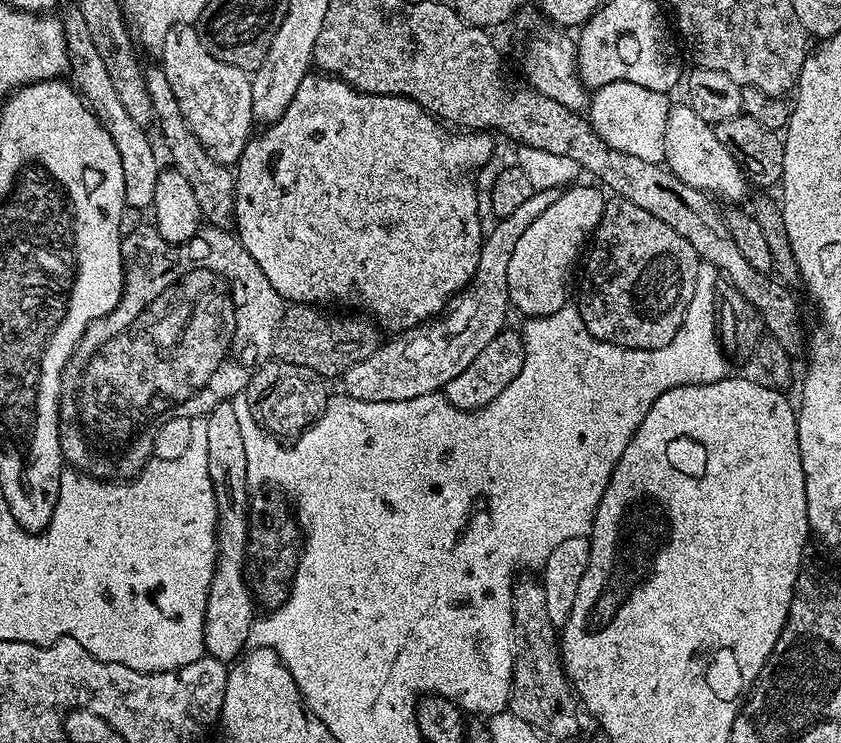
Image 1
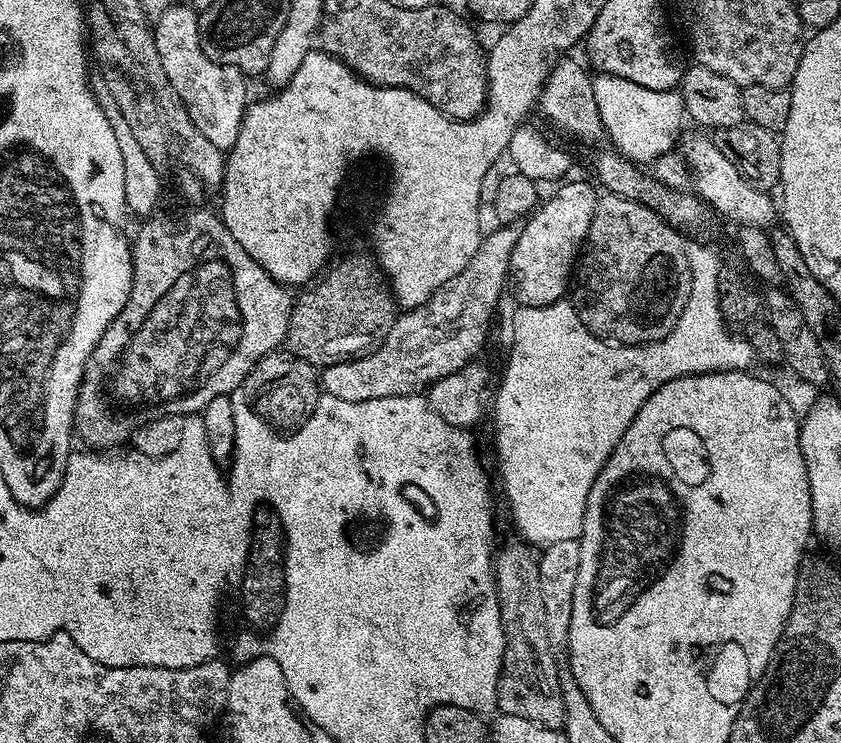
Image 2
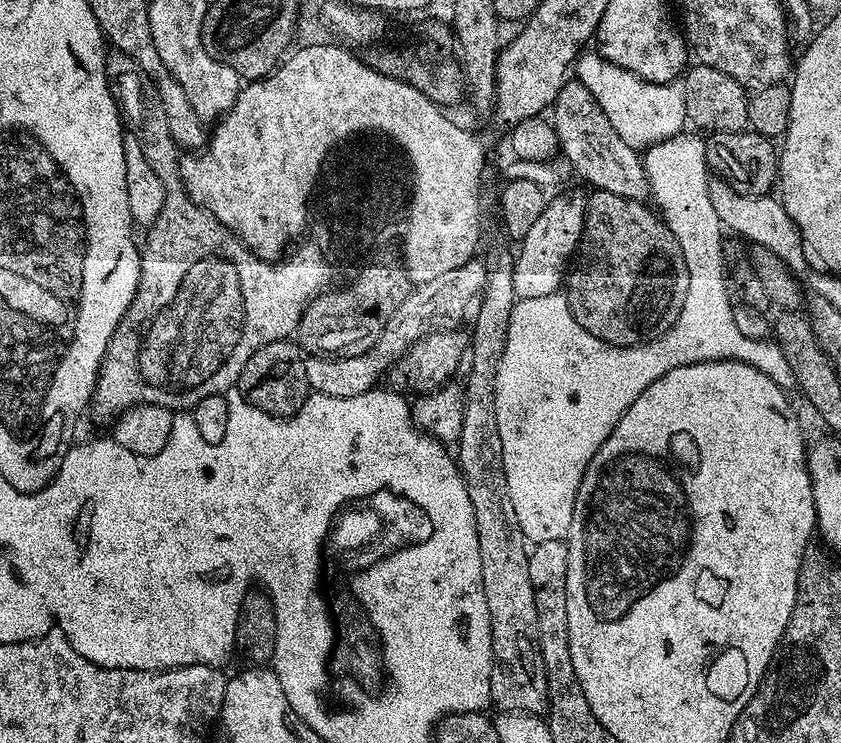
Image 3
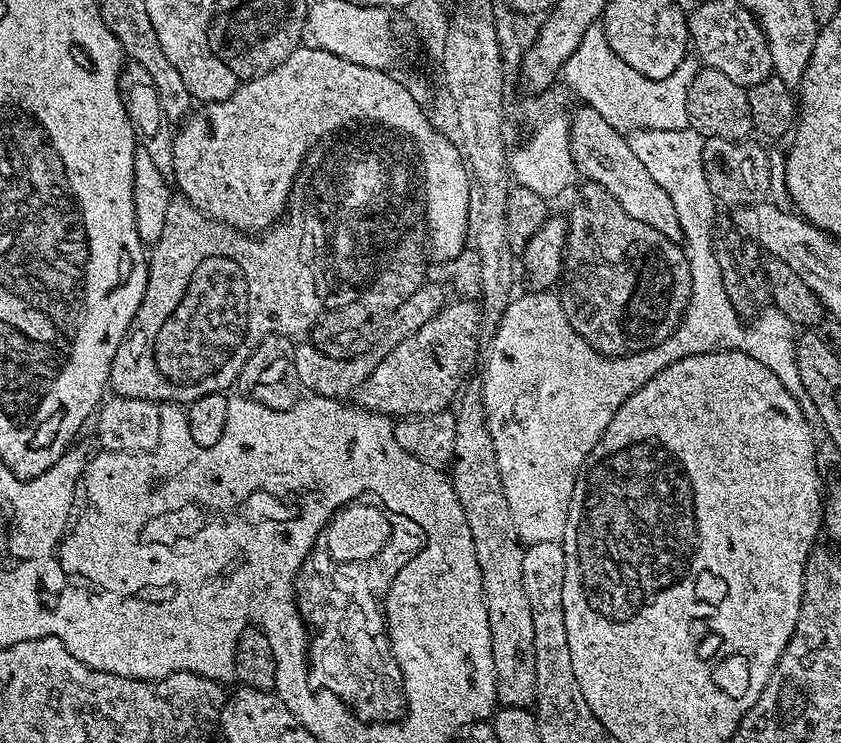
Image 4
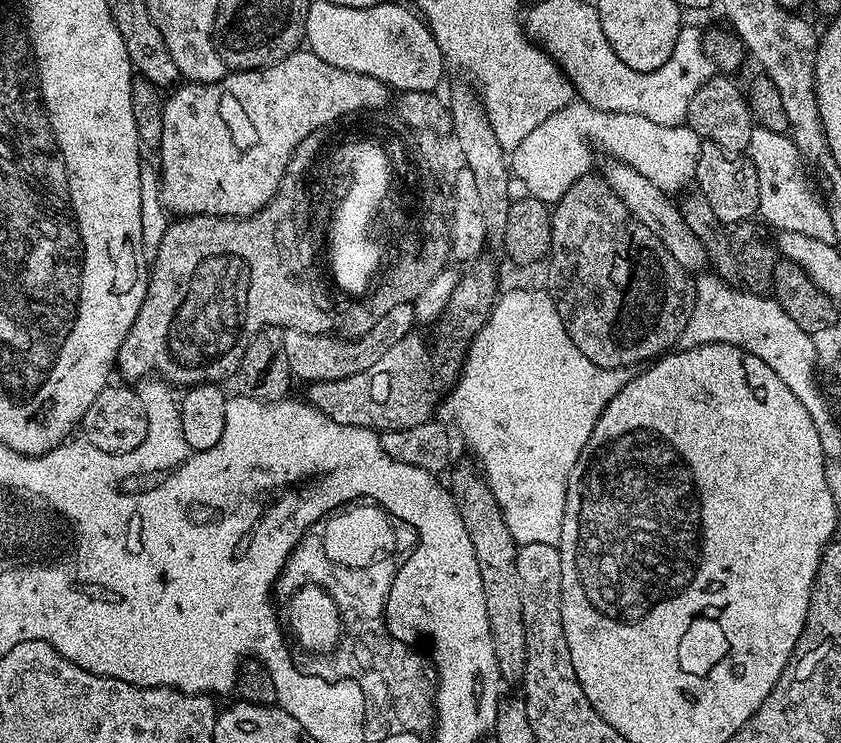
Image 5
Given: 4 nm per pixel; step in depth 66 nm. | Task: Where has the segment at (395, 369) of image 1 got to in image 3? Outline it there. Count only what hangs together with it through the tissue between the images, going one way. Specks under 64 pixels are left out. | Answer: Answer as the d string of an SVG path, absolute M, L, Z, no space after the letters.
M473 258L467 260L462 266L458 266L458 270L450 270L449 273L434 278L434 282L426 282L425 284L413 287L411 291L409 291L406 302L402 302L402 306L398 306L398 310L394 310L394 318L390 318L386 330L382 330L382 334L374 342L374 346L364 348L355 354L309 355L307 359L304 360L309 389L311 389L312 392L330 394L334 398L354 398L354 394L366 394L367 392L373 391L373 389L379 385L376 383L378 383L383 376L385 379L385 377L391 373L392 369L396 367L397 363L408 355L408 351L414 347L419 340L438 332L455 329L457 325L459 325L456 323L467 314L468 307L470 307L470 312L474 301L483 293L487 281L487 263L485 263L483 259Z

